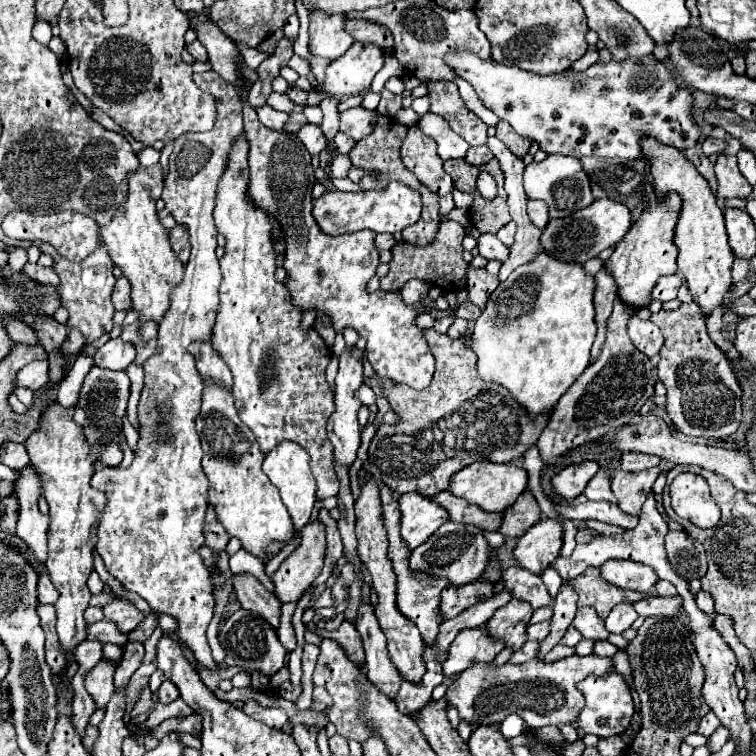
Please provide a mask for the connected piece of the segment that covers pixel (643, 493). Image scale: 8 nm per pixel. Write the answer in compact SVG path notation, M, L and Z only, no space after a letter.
M660 467L636 471L636 473L626 473L618 469L616 475L612 477L612 491L620 501L620 509L628 515L638 515L658 475L660 475Z

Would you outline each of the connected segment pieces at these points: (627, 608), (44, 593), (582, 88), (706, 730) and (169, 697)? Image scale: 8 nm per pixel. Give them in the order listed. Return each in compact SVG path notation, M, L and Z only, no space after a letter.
M620 603L612 609L612 613L606 617L606 629L612 633L624 633L634 621L638 613L630 603Z
M48 571L40 573L40 581L38 581L38 601L46 603L46 605L54 605L58 601L58 593L56 587L50 581Z
M452 53L446 57L446 63L456 69L456 73L466 79L482 99L482 103L494 111L500 119L508 121L514 131L522 137L528 137L546 153L560 153L572 157L598 155L598 157L620 157L620 159L644 159L640 149L642 137L654 137L664 145L672 145L680 151L692 147L700 137L700 127L690 119L690 91L678 87L670 69L666 69L654 55L642 59L624 59L610 63L594 63L582 73L564 71L552 75L534 75L524 69L498 65L492 59L482 61L474 53Z
M708 711L702 719L700 719L700 725L698 725L698 733L700 735L704 735L704 737L710 737L712 735L712 731L718 727L718 717L712 713L712 711Z
M164 681L158 689L158 695L160 695L160 703L172 703L174 699L180 697L176 685L172 685L172 681Z

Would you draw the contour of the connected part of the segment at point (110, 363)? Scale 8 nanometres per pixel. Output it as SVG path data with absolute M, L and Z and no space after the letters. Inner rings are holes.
M110 339L106 345L98 349L98 355L94 357L96 365L106 369L126 369L136 357L136 351L132 345L128 345L122 339Z

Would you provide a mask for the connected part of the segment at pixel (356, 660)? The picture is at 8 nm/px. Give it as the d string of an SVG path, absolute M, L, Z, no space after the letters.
M344 621L336 631L332 631L332 633L326 633L326 631L318 631L322 637L332 637L332 639L336 639L342 647L344 647L344 651L348 653L348 657L350 657L350 661L354 663L354 665L358 665L358 667L364 667L364 649L362 649L362 641L360 641L360 637L358 637L358 631L356 631L356 627L350 623L350 621Z

